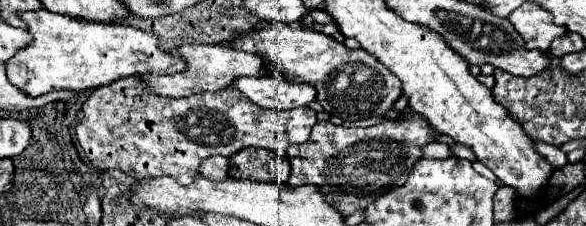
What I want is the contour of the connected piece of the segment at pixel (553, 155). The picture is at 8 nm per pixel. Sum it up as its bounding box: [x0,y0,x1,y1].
[535,144,567,168]

